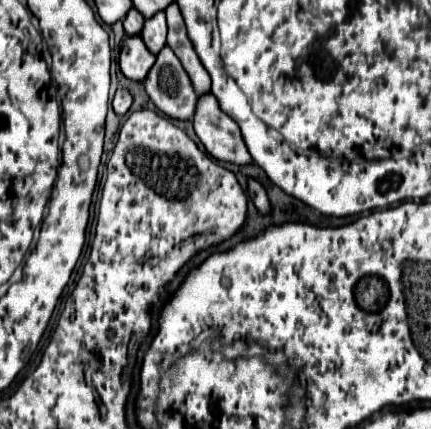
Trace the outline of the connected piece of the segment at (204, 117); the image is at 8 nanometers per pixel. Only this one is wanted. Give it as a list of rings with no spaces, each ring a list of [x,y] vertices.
[[[212,94],[198,98],[194,114],[194,132],[212,158],[236,166],[252,164],[238,124],[232,122],[232,118],[220,110]]]

